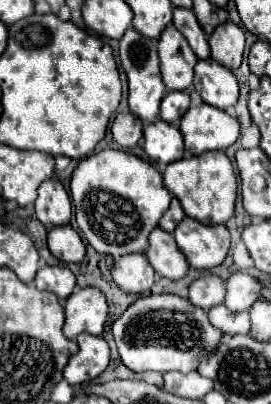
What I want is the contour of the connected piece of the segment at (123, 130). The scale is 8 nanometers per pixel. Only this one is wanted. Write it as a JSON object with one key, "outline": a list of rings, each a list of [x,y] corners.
{"outline":[[[117,114],[111,126],[113,138],[121,148],[133,148],[143,138],[143,122],[133,114]]]}

